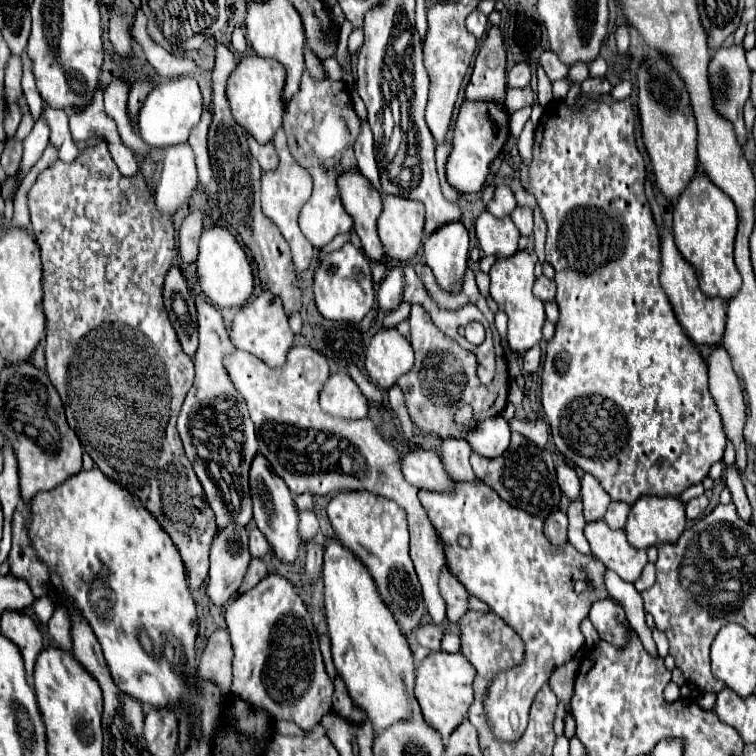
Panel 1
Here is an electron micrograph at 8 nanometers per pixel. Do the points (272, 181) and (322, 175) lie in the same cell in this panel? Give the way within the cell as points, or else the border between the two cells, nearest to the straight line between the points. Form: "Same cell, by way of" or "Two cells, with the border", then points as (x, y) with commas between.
Two cells, with the border (283, 127), (290, 153), (312, 178), (312, 194), (299, 212), (298, 223), (301, 232), (309, 239), (309, 242), (316, 251)

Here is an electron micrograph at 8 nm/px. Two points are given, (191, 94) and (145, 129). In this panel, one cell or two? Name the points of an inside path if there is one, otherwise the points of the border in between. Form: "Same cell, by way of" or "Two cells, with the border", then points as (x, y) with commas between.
Same cell, by way of (168, 105)

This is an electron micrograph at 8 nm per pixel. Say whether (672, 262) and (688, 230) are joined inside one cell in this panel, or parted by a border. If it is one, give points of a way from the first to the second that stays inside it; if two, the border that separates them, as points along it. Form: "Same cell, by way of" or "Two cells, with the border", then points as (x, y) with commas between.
Two cells, with the border (671, 228), (679, 254), (690, 264), (690, 267), (695, 269), (701, 292), (704, 292), (711, 298), (722, 298), (726, 301)

